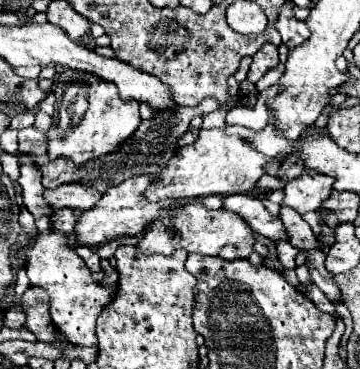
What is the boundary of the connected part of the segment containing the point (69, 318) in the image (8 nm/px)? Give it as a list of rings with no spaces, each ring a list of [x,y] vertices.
[[[55,229],[41,231],[33,241],[25,247],[17,247],[15,255],[23,261],[25,273],[31,281],[31,285],[43,287],[51,297],[51,319],[55,327],[65,333],[65,337],[73,345],[89,345],[97,347],[97,335],[95,335],[95,321],[99,317],[99,311],[111,303],[111,295],[115,295],[113,289],[103,289],[97,281],[91,279],[91,271],[83,263],[83,259],[73,251],[73,247],[67,247],[67,235]]]

